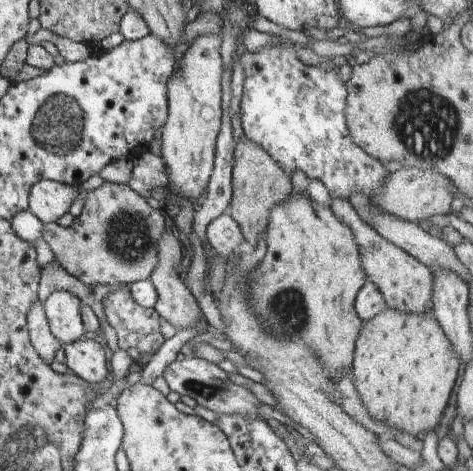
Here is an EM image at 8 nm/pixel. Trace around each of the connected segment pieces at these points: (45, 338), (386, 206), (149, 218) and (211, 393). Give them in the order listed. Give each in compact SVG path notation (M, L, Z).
M40 300L34 302L27 312L27 327L32 346L46 364L54 362L61 342L52 334L45 308Z
M406 167L396 172L389 173L385 180L385 186L378 198L375 198L373 203L378 205L384 212L390 213L391 215L397 216L405 221L419 222L424 219L432 218L436 214L449 214L452 212L452 192L450 189L454 184L446 178L440 172L436 172L434 169L420 167Z
M99 181L96 189L91 190L84 199L80 216L64 228L57 222L42 223L42 237L54 253L55 260L68 274L75 276L87 285L132 284L150 279L158 264L158 243L164 232L171 227L163 209L154 209L143 196L140 196L126 183Z
M185 357L181 362L174 361L163 372L165 381L169 384L170 391L180 395L188 395L196 400L197 404L220 415L240 415L247 419L263 420L258 413L258 406L262 404L246 385L235 384L216 363L200 357Z

